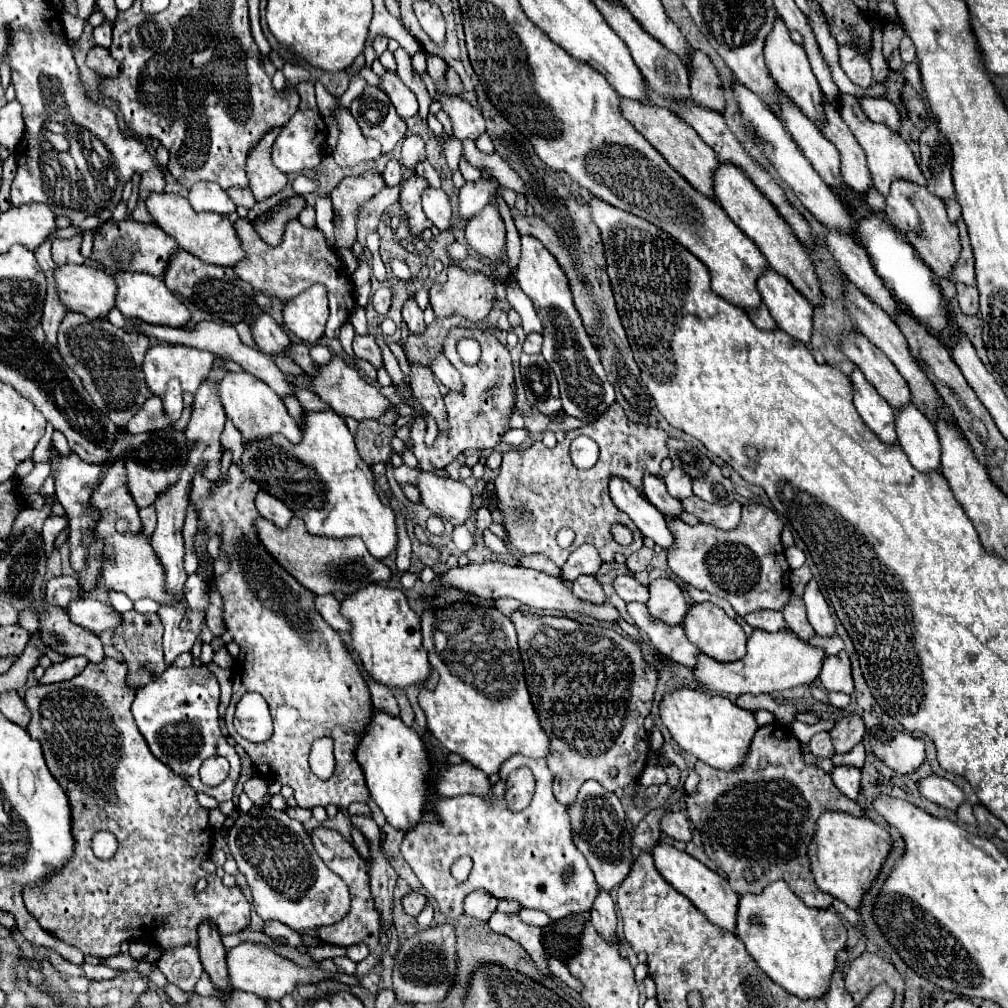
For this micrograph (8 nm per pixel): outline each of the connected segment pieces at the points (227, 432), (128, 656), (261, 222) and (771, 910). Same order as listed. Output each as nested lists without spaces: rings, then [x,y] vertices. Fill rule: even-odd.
[[[227,418],[225,422],[225,428],[221,434],[220,442],[222,447],[229,448],[231,450],[232,463],[241,465],[243,438],[229,418]]]
[[[129,610],[123,614],[123,624],[119,624],[113,632],[115,638],[115,648],[125,656],[125,662],[129,666],[129,684],[131,686],[141,686],[147,684],[151,680],[155,680],[155,676],[161,676],[165,666],[163,660],[163,646],[161,646],[161,636],[163,636],[163,624],[159,620],[159,616],[155,612],[149,614],[141,614],[137,610]]]
[[[293,196],[293,198],[285,200],[283,204],[275,206],[269,216],[255,220],[255,226],[257,226],[259,236],[261,236],[267,244],[271,244],[271,246],[281,244],[287,222],[299,218],[299,214],[301,214],[301,210],[303,210],[305,206],[307,206],[307,202],[305,202],[305,198],[301,198],[301,196]]]
[[[785,880],[771,882],[761,894],[745,894],[739,900],[739,914],[737,914],[737,936],[745,942],[747,952],[757,960],[759,968],[777,984],[781,984],[787,992],[795,994],[801,1000],[821,998],[827,994],[835,972],[837,952],[845,948],[847,942],[847,928],[841,922],[841,916],[831,910],[813,910],[805,906],[795,892],[787,886]]]

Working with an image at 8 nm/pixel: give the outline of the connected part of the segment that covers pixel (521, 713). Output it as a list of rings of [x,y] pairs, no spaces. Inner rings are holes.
[[[453,604],[443,610],[429,606],[421,616],[421,634],[423,646],[429,652],[429,662],[441,678],[435,690],[421,690],[417,700],[427,716],[427,728],[449,752],[463,756],[463,760],[485,774],[499,772],[499,766],[513,754],[523,754],[529,758],[545,758],[551,754],[551,740],[539,724],[539,716],[525,684],[517,634],[513,622],[505,614],[501,614],[497,608],[473,604]]]

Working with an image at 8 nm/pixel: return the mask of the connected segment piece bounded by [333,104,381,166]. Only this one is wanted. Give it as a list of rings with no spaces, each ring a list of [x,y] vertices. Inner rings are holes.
[[[337,104],[333,108],[333,116],[339,126],[339,142],[333,150],[333,158],[339,166],[355,166],[359,162],[369,162],[379,158],[381,144],[363,136],[359,124],[351,116],[347,108]]]

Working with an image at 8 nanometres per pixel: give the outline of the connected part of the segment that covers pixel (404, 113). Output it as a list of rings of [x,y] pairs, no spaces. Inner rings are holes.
[[[385,74],[381,78],[381,84],[379,84],[387,96],[391,98],[391,102],[395,104],[397,112],[401,118],[409,118],[409,116],[415,116],[417,114],[417,98],[415,94],[399,80],[399,76],[395,74]]]

